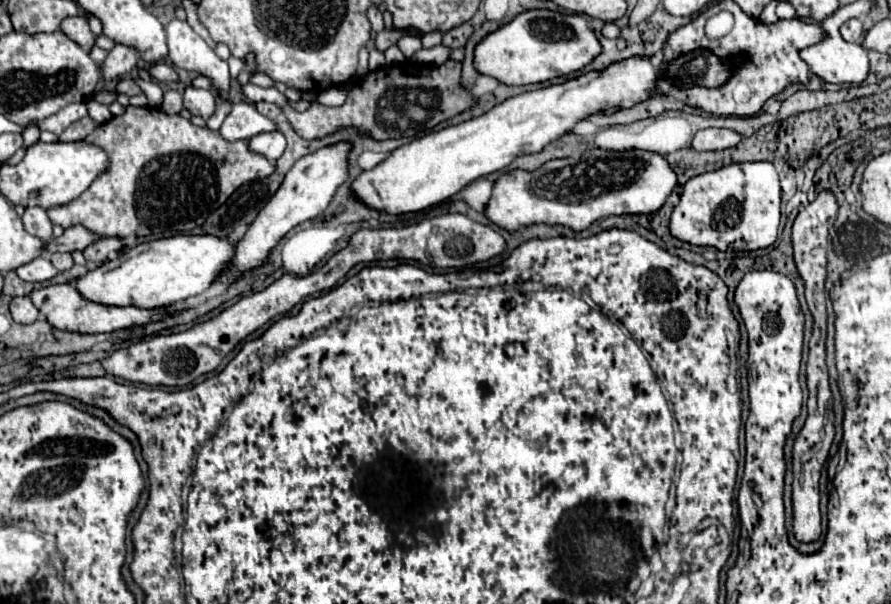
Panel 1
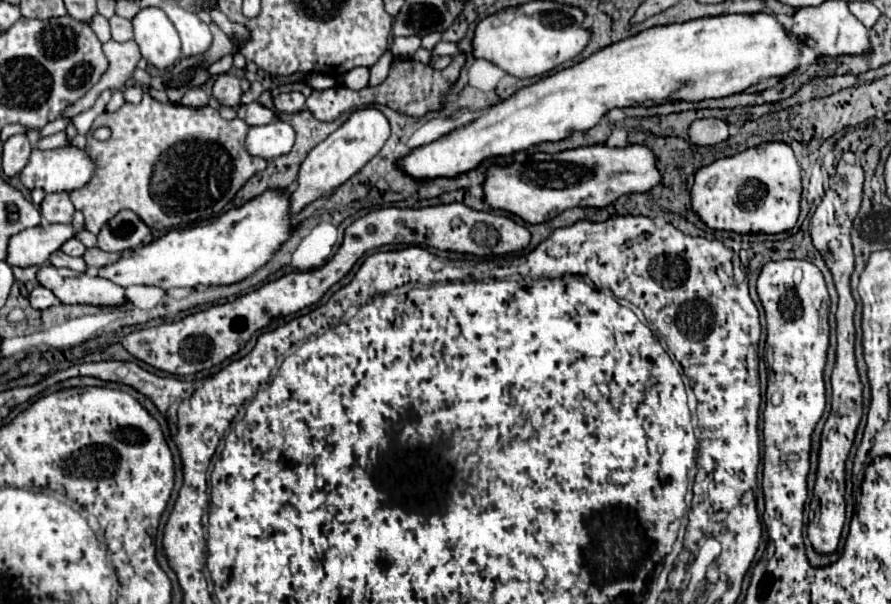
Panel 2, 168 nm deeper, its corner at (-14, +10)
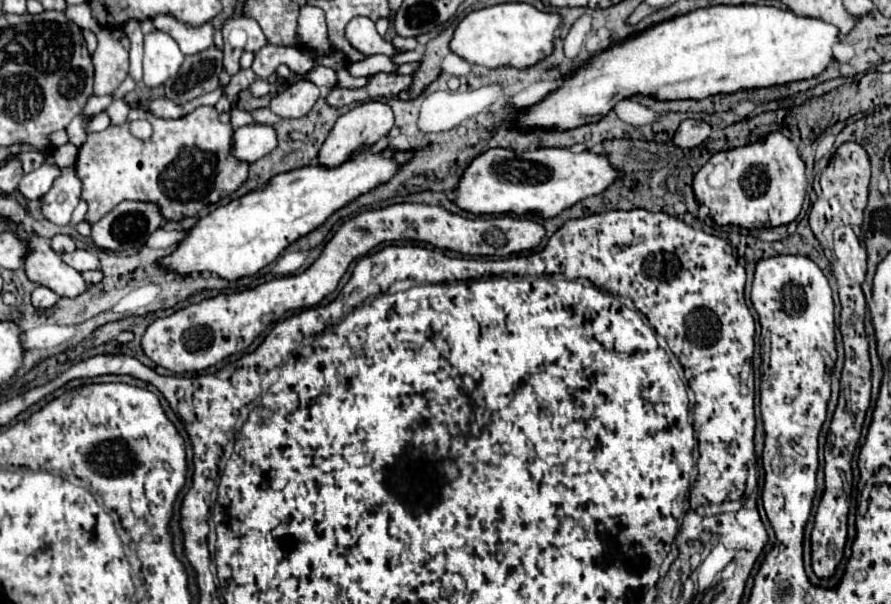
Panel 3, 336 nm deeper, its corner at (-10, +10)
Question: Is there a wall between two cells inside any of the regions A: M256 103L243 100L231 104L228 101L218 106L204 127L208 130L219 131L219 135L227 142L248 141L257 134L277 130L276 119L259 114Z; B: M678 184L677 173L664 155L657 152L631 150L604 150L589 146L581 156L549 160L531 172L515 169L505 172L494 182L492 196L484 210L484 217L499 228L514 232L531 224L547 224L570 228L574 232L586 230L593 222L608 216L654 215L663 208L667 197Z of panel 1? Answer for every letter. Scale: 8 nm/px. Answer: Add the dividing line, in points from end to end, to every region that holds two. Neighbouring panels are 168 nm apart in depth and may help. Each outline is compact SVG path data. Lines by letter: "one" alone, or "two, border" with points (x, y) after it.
A: two, border (232, 104), (225, 117), (218, 130)
B: one

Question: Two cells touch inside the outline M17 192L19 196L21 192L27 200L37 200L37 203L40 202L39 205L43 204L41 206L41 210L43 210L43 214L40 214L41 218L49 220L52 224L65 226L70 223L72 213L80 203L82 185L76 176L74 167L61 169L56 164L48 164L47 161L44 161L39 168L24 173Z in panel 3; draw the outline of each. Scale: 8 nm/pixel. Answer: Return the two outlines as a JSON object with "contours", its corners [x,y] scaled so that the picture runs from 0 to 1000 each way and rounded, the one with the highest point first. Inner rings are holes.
{"contours":[[[[49,267],[44,278],[27,286],[21,301],[19,318],[21,325],[24,318],[30,331],[42,331],[42,336],[44,336],[47,326],[57,315],[62,298],[66,296],[68,290],[71,290],[71,285],[66,275],[54,272],[53,267]]],[[[71,278],[71,290],[66,296],[62,298],[57,315],[47,326],[44,339],[48,354],[45,354],[46,361],[55,364],[58,371],[65,371],[65,374],[73,374],[79,369],[81,353],[85,341],[90,336],[92,306],[89,295],[85,291],[84,278]]]]}

